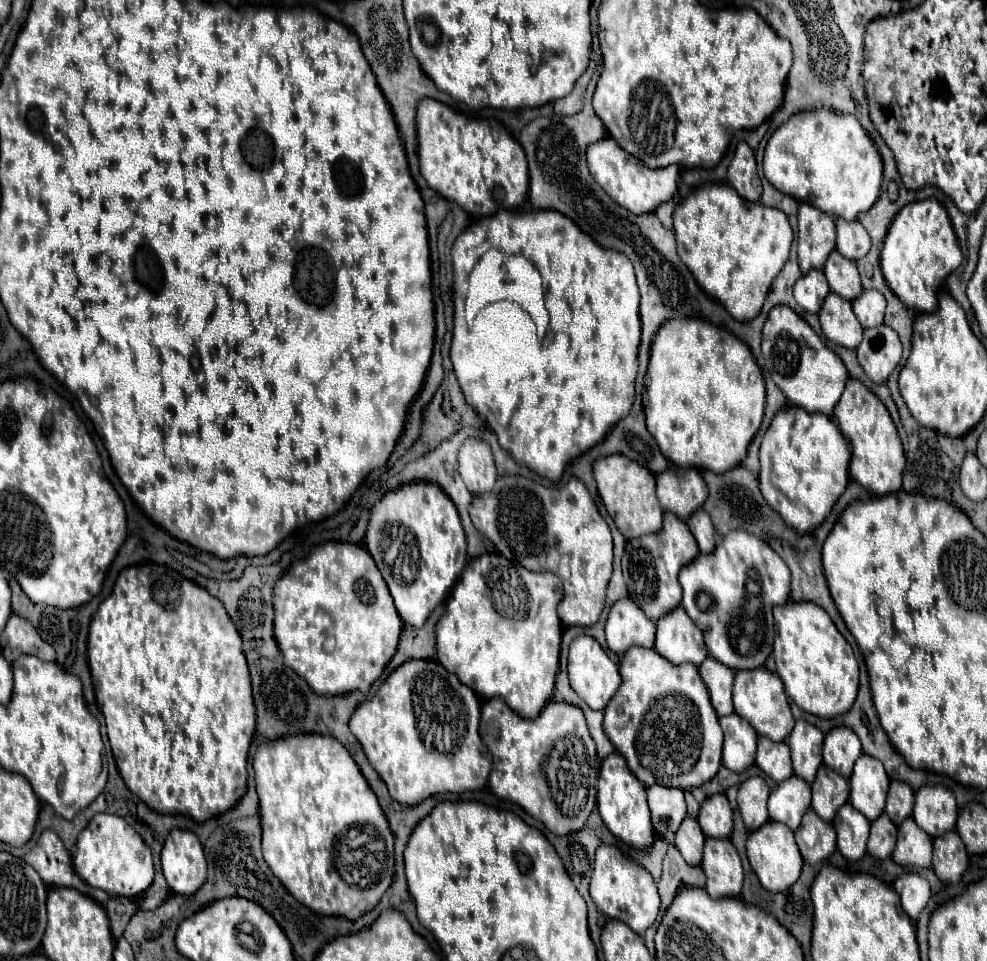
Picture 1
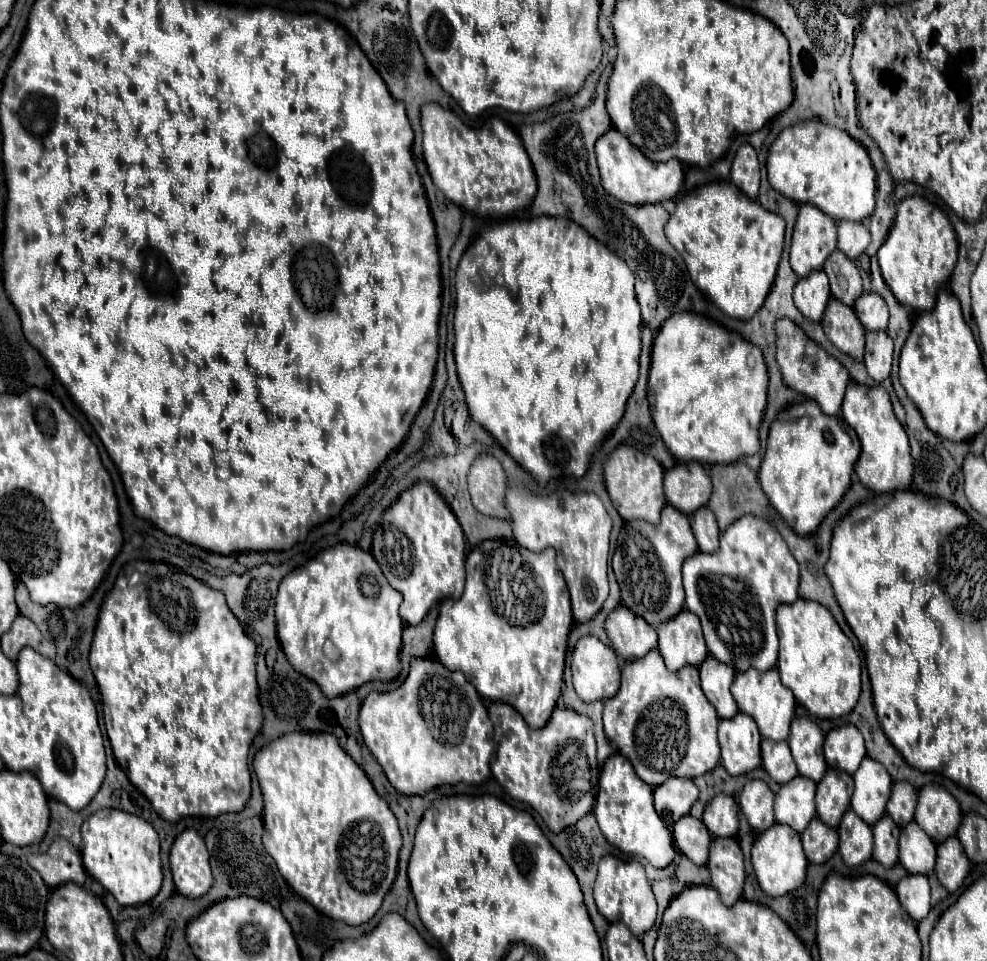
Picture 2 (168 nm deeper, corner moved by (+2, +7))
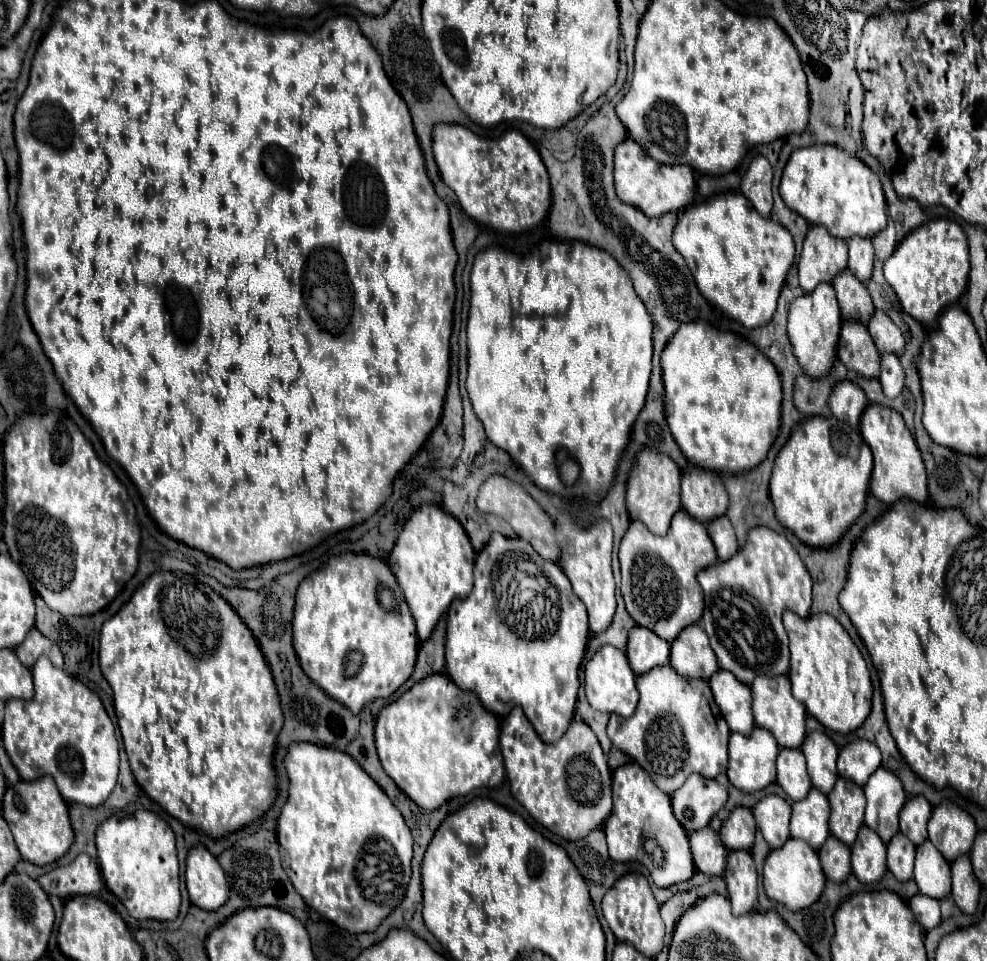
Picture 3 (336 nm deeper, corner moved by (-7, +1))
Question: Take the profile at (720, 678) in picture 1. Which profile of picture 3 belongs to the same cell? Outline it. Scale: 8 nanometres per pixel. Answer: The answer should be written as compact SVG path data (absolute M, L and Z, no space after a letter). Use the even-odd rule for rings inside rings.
M717 670L711 676L709 686L731 732L749 736L751 728L755 728L753 712L751 712L751 688L735 680L725 670Z

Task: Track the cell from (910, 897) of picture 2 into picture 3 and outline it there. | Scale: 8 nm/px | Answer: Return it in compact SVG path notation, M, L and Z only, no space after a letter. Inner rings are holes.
M917 894L909 900L909 908L915 916L915 920L925 928L925 930L931 930L935 926L941 924L941 910L939 910L939 900L935 898L929 898L929 896L923 896L923 894Z

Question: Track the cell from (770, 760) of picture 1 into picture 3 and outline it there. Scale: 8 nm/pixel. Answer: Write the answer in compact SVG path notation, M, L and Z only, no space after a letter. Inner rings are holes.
M781 748L777 758L777 784L793 802L803 800L809 794L811 780L807 774L805 756L799 748L797 750Z

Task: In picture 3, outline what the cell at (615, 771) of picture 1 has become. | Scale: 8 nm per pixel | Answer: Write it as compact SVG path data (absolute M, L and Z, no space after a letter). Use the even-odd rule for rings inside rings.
M635 762L613 772L613 814L605 822L609 856L615 862L639 862L647 868L657 888L687 882L695 874L689 838L673 816L671 798L661 792L649 774Z

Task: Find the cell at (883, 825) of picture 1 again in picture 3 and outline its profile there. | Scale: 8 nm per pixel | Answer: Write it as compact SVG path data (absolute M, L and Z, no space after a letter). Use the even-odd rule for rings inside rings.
M897 832L897 836L893 836L893 840L887 844L887 868L897 880L907 882L913 878L913 858L915 844L905 834Z

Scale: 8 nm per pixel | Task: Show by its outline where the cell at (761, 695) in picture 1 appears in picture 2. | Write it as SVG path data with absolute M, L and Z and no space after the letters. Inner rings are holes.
M770 668L766 672L758 672L758 670L746 670L746 672L738 672L732 684L732 696L738 702L740 712L750 714L758 728L760 734L764 738L772 738L772 740L786 740L788 738L788 730L790 730L790 722L792 722L792 714L794 714L794 696L792 692L782 684L780 674L776 668Z

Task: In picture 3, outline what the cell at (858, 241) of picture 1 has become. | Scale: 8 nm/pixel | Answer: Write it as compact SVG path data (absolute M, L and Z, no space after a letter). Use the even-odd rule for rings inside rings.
M853 236L847 240L849 244L849 270L857 280L867 282L873 272L873 244L871 238Z

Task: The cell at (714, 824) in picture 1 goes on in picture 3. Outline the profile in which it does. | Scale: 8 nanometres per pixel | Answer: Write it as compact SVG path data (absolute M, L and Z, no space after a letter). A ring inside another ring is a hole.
M735 808L721 826L721 840L729 850L751 850L755 842L755 820L749 808Z

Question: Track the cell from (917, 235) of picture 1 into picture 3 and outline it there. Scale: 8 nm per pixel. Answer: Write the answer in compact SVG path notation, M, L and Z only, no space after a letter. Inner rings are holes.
M929 220L915 228L885 260L885 280L895 290L903 310L927 328L937 326L939 314L959 300L969 280L969 246L959 224L949 220Z

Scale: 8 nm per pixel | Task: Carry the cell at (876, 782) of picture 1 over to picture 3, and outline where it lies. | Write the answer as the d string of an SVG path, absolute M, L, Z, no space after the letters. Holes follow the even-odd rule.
M877 768L863 786L867 808L865 824L887 844L899 832L899 812L907 800L903 784L885 768Z

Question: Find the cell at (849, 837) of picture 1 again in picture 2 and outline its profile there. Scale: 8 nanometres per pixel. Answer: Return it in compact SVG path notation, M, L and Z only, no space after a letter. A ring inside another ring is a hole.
M846 810L838 824L842 860L848 866L858 866L872 856L872 828L858 818L852 810Z

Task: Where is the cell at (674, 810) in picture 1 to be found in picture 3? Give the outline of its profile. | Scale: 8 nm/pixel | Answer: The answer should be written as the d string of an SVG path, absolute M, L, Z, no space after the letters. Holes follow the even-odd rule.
M689 776L689 780L671 796L673 812L679 824L687 830L703 830L709 820L725 806L727 788L717 780Z

